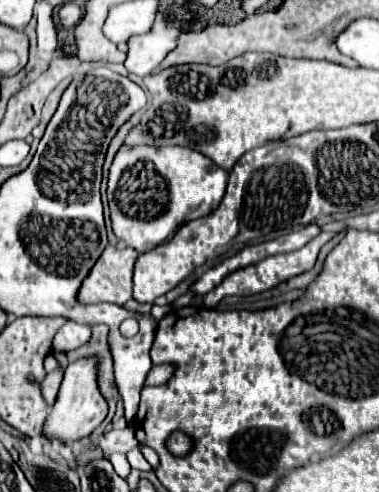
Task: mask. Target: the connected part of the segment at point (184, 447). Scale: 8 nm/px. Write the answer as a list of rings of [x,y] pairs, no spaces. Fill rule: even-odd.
[[[173,432],[167,442],[165,442],[167,450],[173,454],[173,456],[187,456],[191,450],[193,450],[193,440],[191,436],[187,436],[185,432]]]

